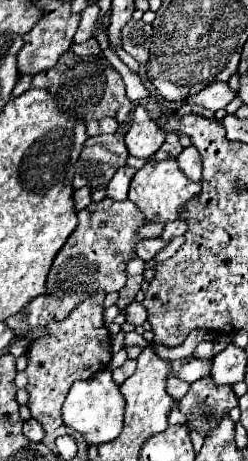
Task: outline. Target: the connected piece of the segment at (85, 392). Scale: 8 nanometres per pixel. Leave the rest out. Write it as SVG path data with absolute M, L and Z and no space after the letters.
M103 369L91 379L75 381L65 403L63 403L63 421L67 427L79 431L89 445L101 445L119 437L123 429L123 395L119 393L117 383L111 377L111 369Z

